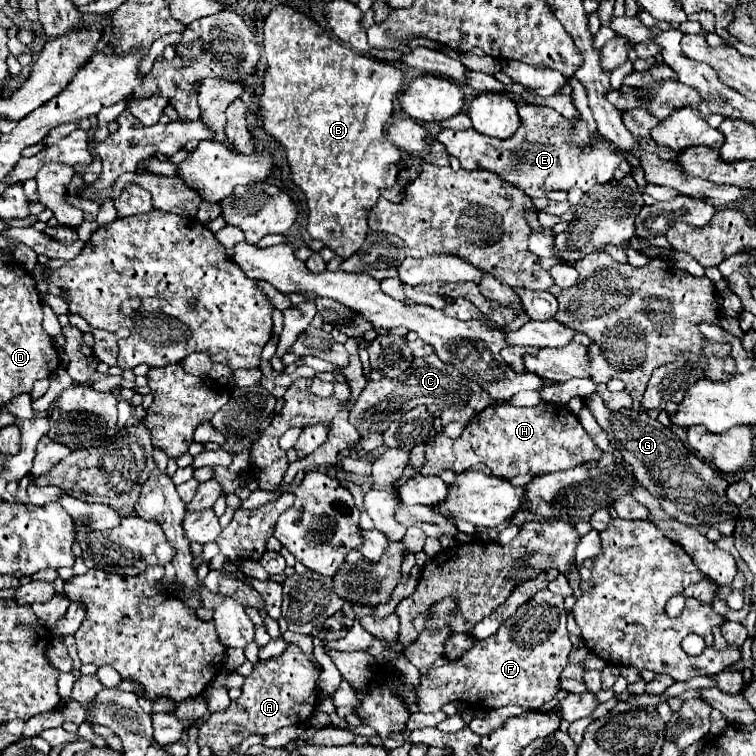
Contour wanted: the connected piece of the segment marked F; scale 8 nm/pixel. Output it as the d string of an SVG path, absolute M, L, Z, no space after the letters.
M538 590L526 604L522 604L516 614L506 618L498 632L486 640L476 642L468 652L464 652L458 660L452 660L448 664L430 668L426 674L420 676L420 686L416 688L418 696L418 710L420 712L438 712L444 704L460 700L468 702L472 708L482 708L482 704L490 710L508 706L508 704L518 704L526 706L532 710L538 710L542 704L550 702L558 688L556 680L560 672L568 664L568 654L572 650L572 642L568 640L568 630L566 630L566 614L564 614L564 598L552 594L550 590Z

